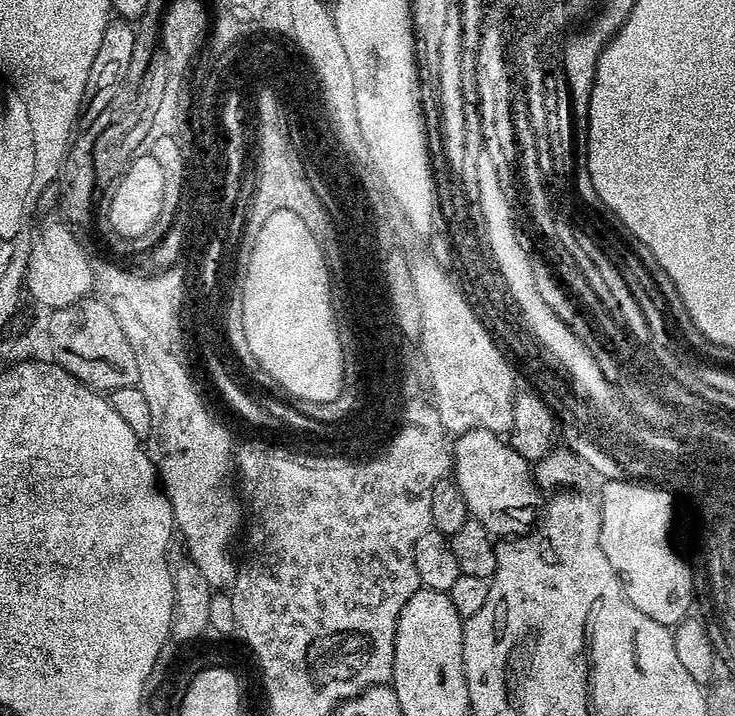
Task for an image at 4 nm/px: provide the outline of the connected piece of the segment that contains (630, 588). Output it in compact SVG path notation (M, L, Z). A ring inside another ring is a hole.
M611 478L603 481L600 488L598 503L600 505L600 543L610 546L613 557L629 556L636 560L641 556L652 564L616 564L616 573L620 579L620 585L646 618L654 618L654 622L675 626L689 615L692 608L692 572L688 569L689 561L685 557L673 554L668 549L668 540L665 540L668 527L669 498L664 496L662 487L653 486L648 482L633 482L632 480L613 480Z

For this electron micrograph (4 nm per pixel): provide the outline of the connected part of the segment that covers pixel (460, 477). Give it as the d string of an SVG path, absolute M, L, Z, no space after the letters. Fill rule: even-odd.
M475 428L459 433L454 440L454 479L462 498L466 498L469 517L478 522L496 538L515 538L535 529L542 515L542 489L531 478L531 466L505 439L503 435L485 428Z

